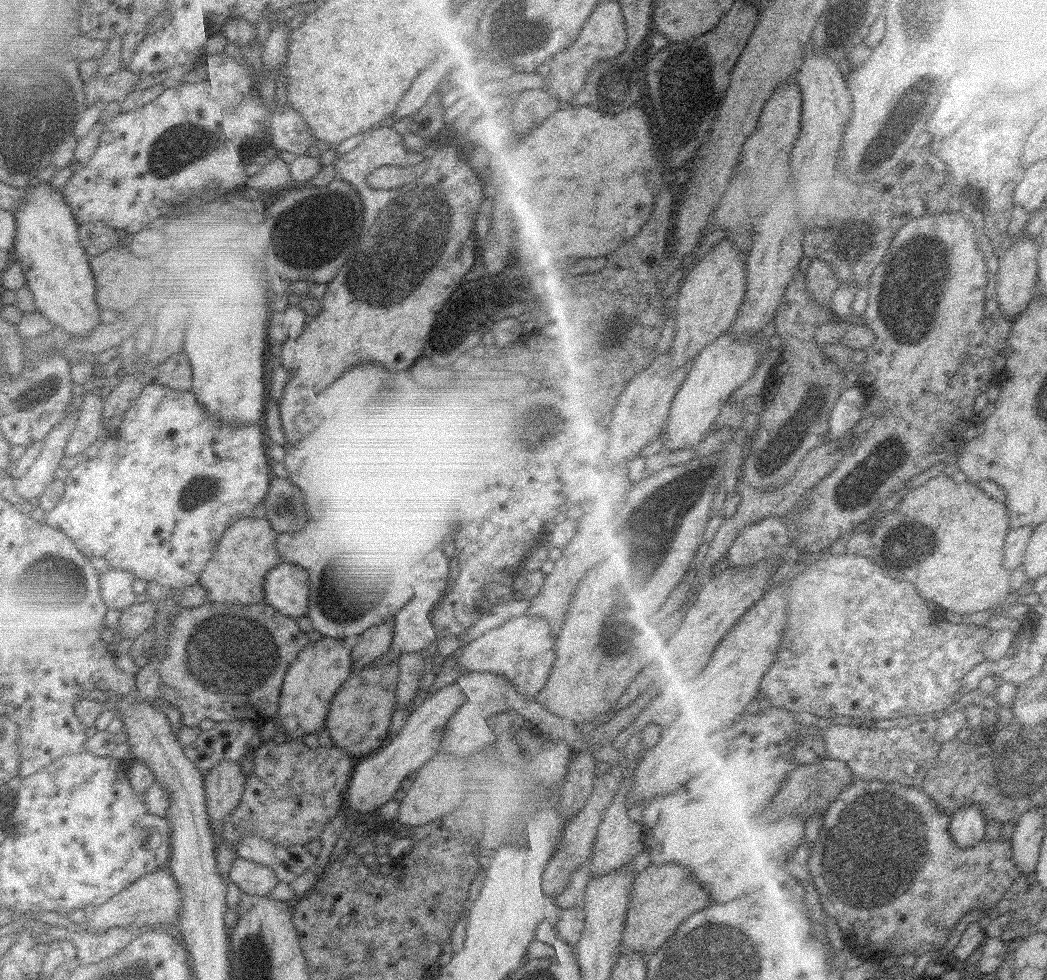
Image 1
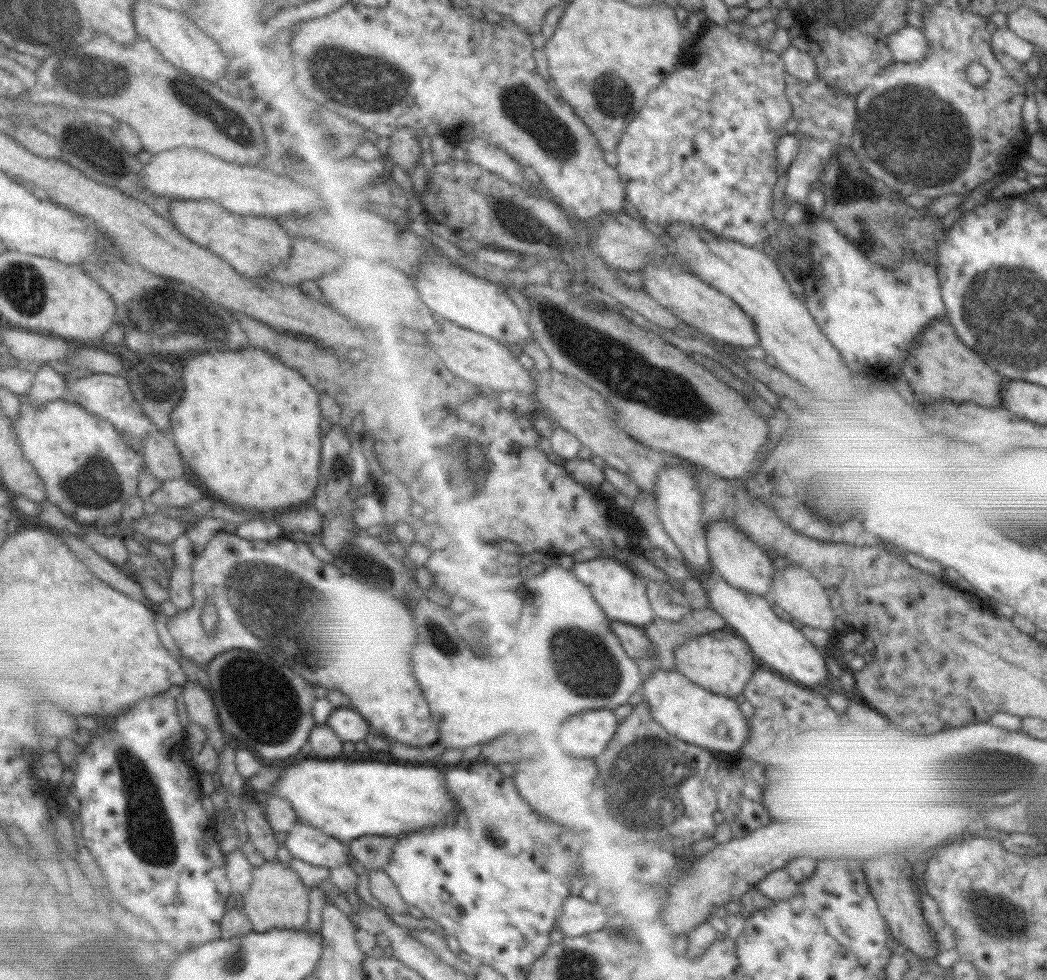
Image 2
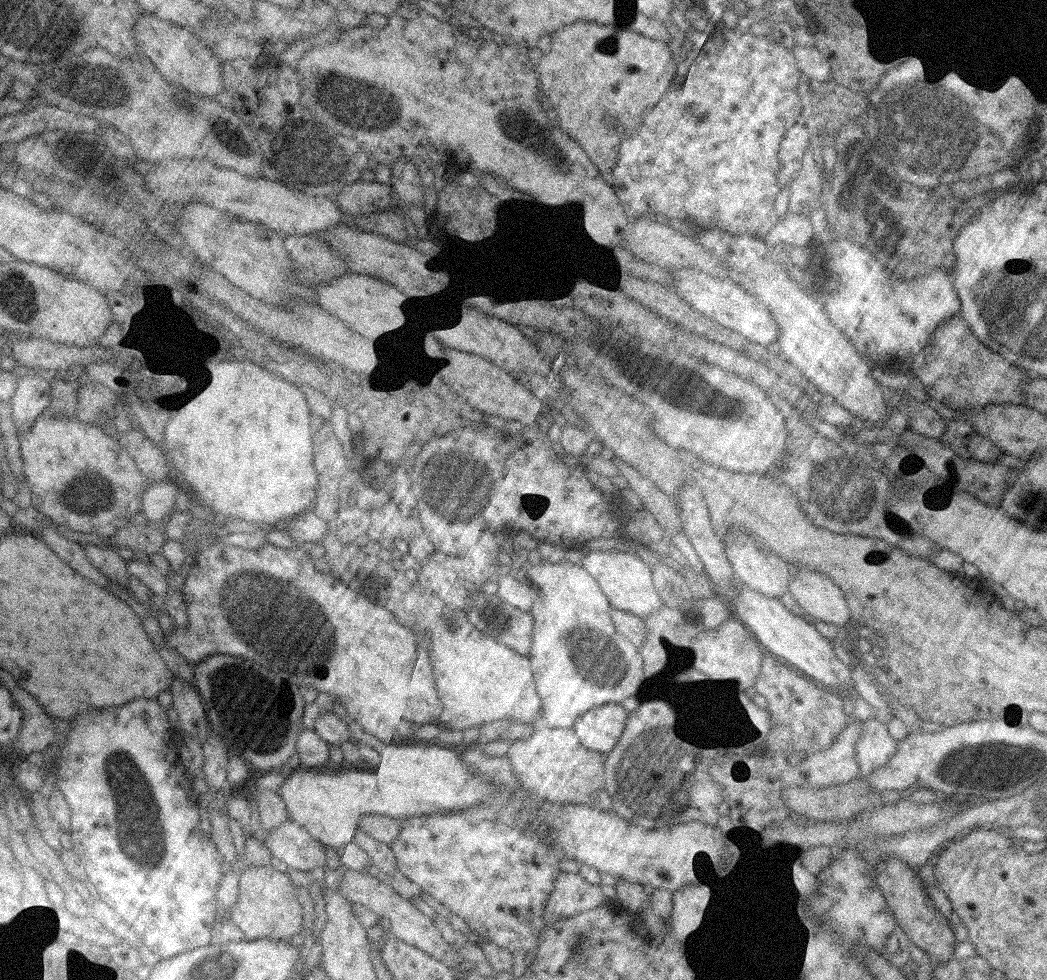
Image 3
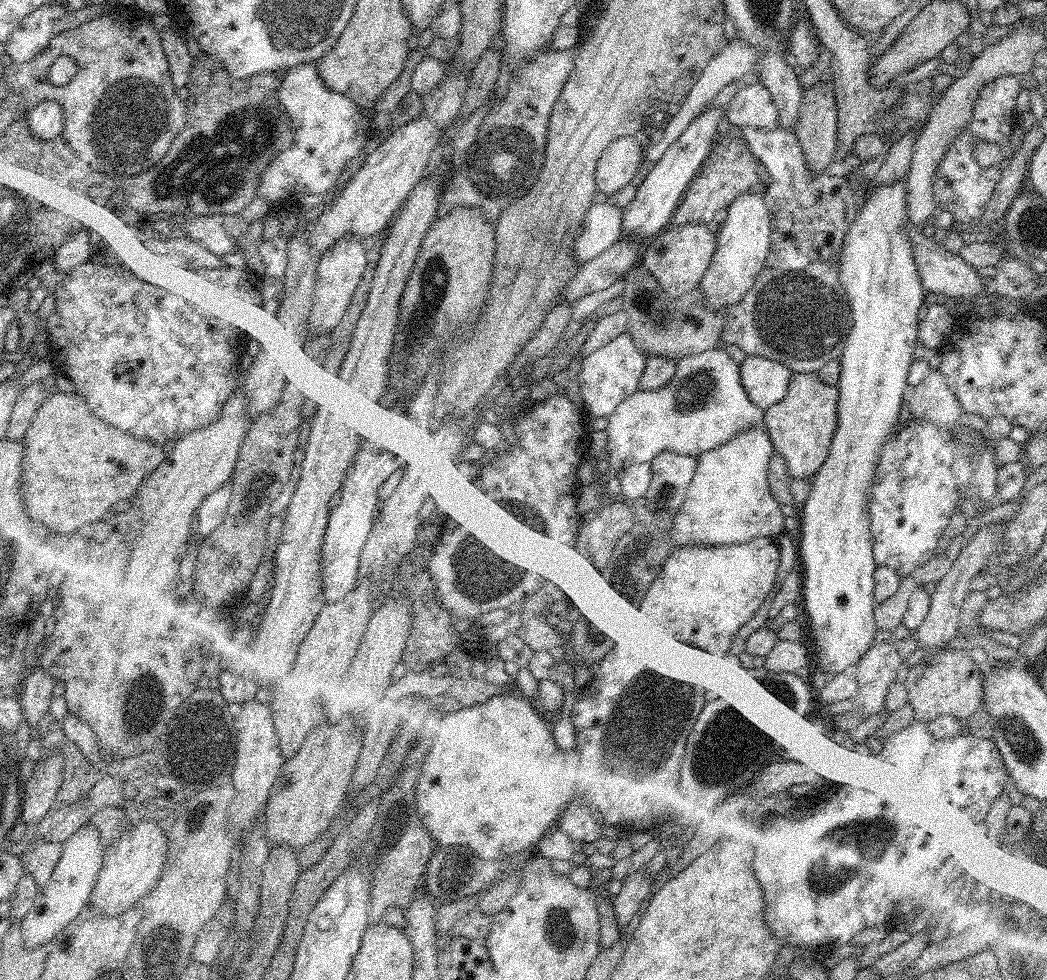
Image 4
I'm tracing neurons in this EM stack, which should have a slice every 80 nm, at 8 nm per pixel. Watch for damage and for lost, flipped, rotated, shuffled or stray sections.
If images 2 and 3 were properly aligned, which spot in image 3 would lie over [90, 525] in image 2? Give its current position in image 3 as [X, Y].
[81, 532]

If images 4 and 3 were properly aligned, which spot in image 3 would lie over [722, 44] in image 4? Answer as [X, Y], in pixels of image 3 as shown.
[933, 717]

